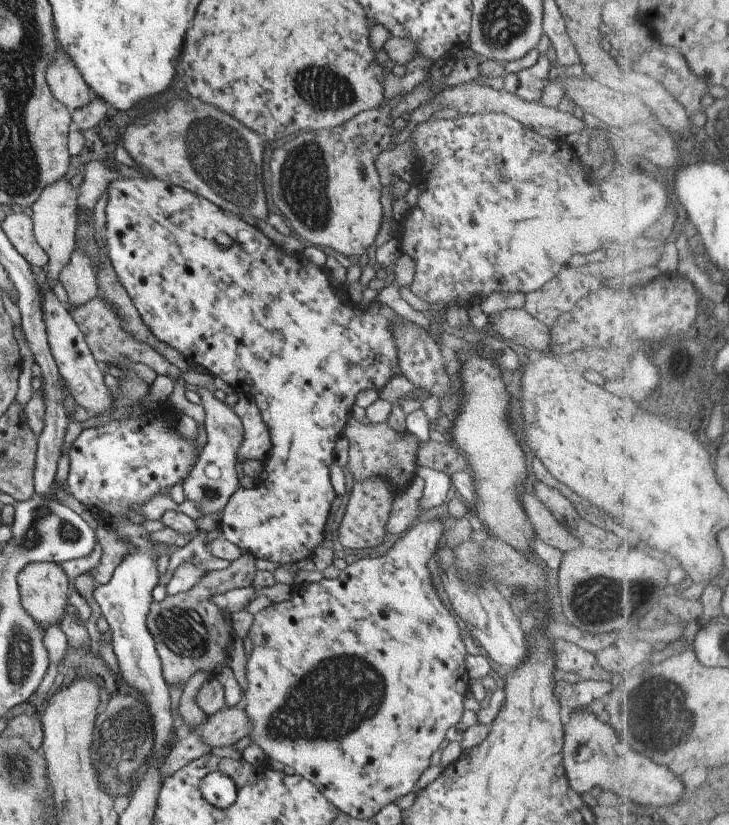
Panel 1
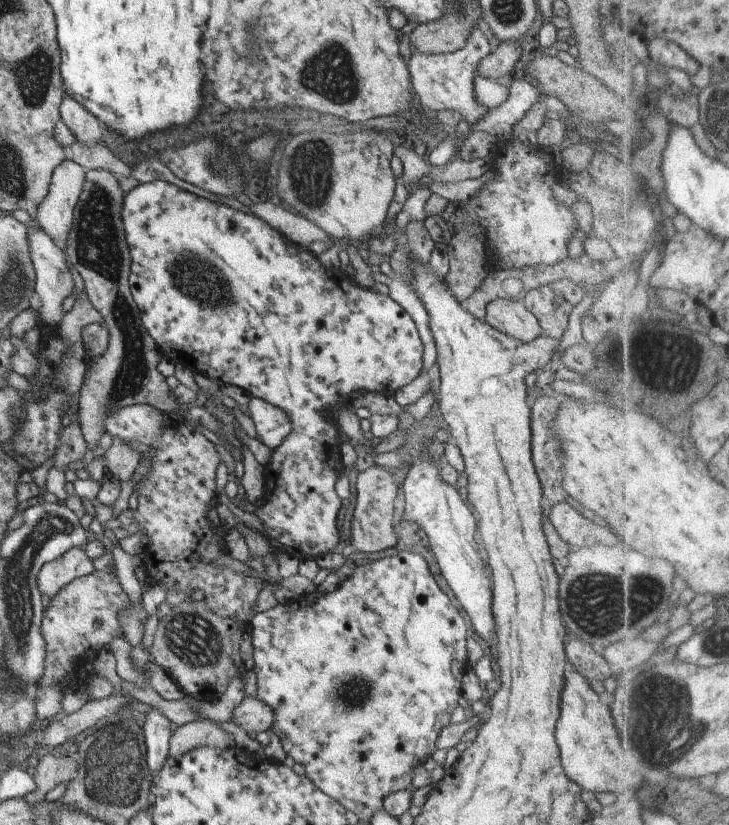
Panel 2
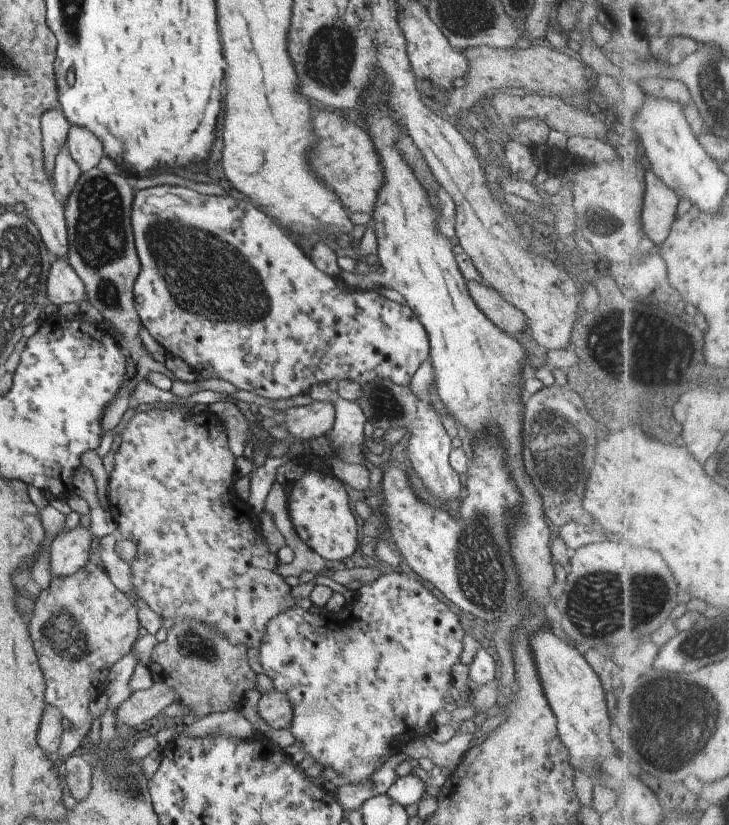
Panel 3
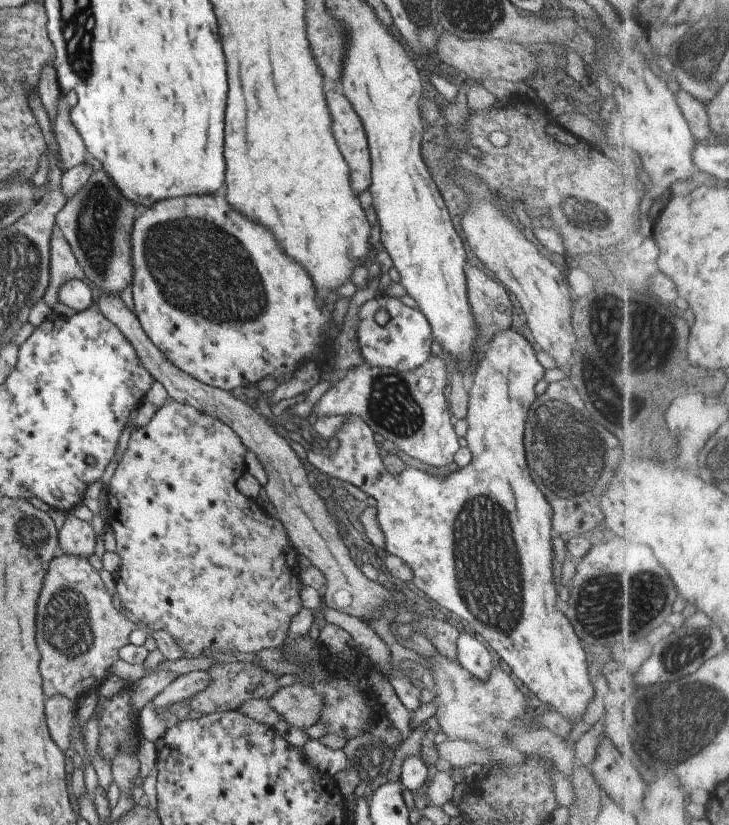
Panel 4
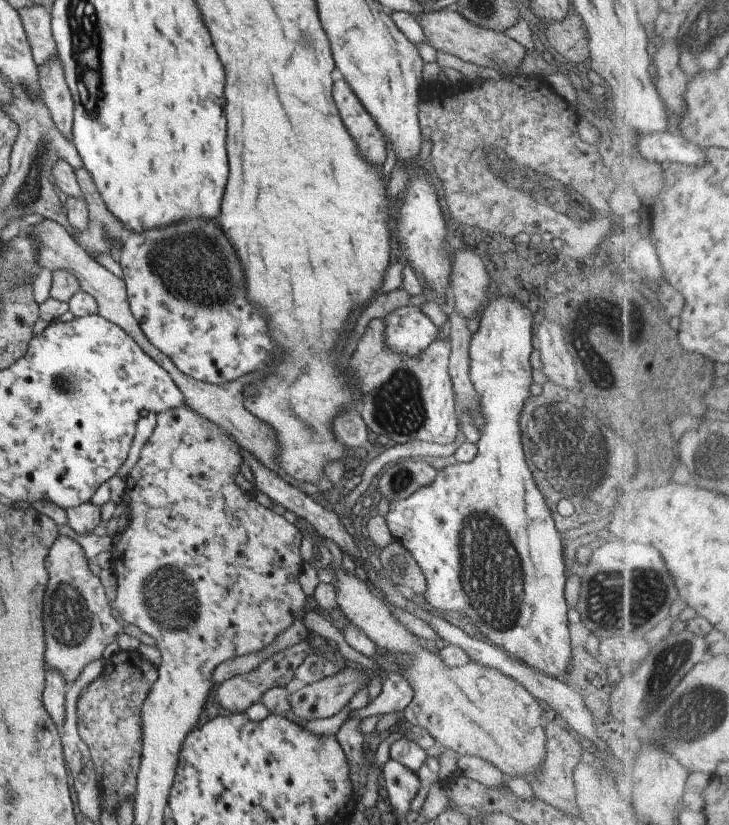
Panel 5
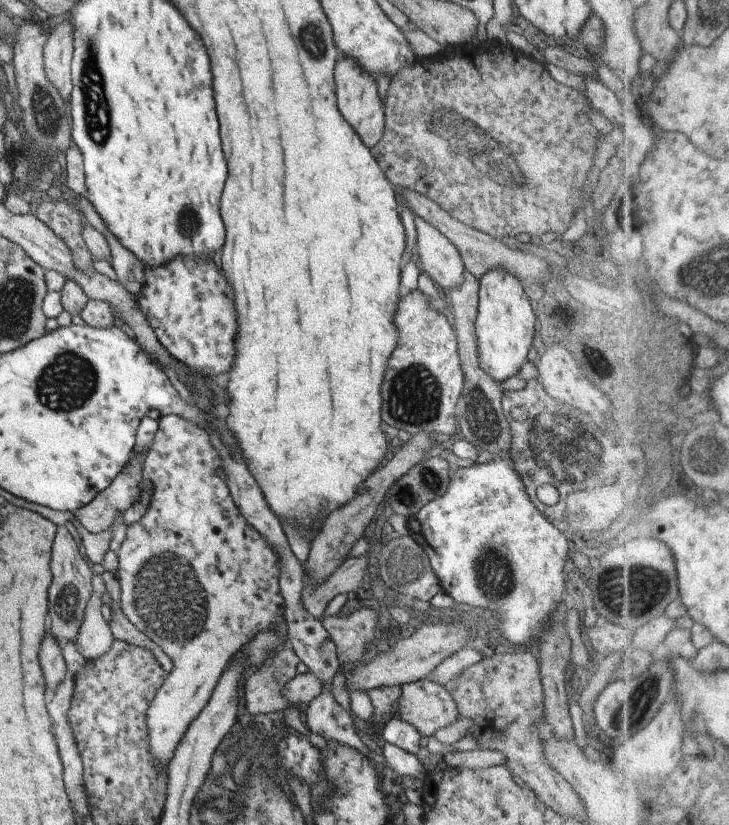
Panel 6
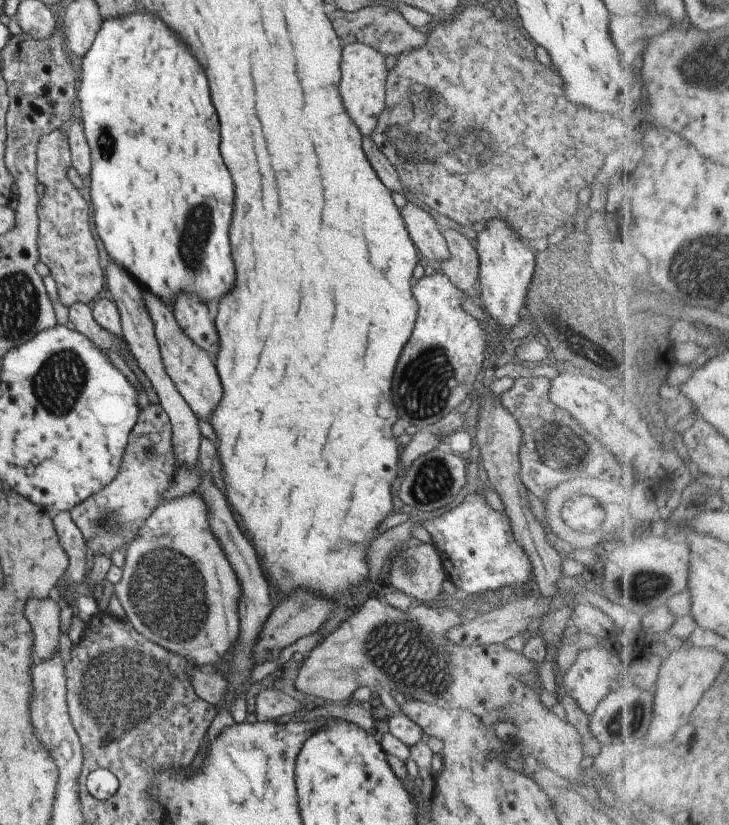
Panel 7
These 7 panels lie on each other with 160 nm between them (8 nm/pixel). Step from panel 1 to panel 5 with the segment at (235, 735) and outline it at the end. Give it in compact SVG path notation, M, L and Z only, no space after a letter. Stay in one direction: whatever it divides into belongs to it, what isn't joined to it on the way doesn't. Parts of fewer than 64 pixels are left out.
M345 666L340 668L335 674L331 674L331 676L324 677L319 681L303 686L300 690L292 692L288 696L290 709L295 716L306 720L327 718L344 709L351 696L359 688L366 687L368 680L369 674L367 672Z

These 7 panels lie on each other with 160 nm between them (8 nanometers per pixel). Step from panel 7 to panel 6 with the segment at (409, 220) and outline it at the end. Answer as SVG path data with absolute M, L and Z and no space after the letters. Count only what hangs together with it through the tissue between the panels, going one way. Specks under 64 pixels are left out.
M413 217L416 230L415 260L435 286L453 288L463 280L464 266L457 249L430 224Z

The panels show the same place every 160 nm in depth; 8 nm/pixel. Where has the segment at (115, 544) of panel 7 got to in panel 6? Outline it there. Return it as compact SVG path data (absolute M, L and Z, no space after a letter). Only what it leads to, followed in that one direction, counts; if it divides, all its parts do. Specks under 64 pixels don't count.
M146 452L127 459L107 488L72 512L81 527L93 534L107 531L117 512L121 514L137 502L140 483L143 482L141 469L145 457Z

